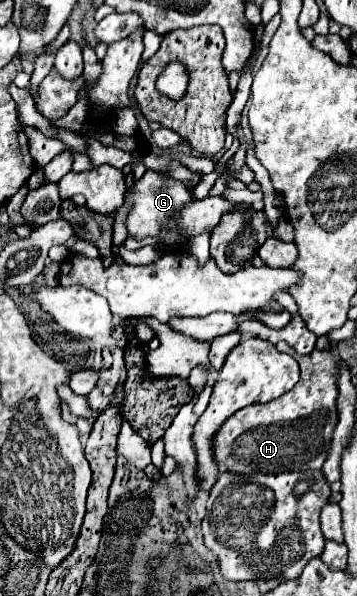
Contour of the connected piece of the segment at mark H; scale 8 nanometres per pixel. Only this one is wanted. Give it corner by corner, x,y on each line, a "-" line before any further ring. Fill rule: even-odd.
280,341
278,351
292,355
300,365
300,383
286,395
270,401
248,405
218,429
212,439
212,455
220,469
238,475
278,473
278,471
306,471
308,467
322,467
328,459
330,441
338,423
338,371
340,363
332,351
314,349
308,355
296,353
286,341

